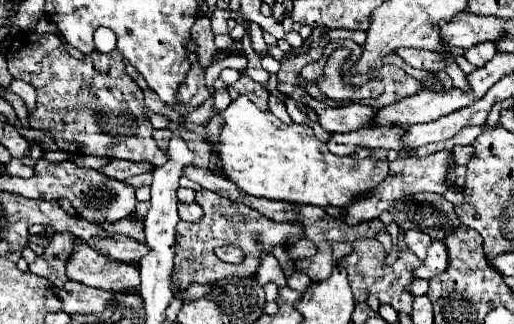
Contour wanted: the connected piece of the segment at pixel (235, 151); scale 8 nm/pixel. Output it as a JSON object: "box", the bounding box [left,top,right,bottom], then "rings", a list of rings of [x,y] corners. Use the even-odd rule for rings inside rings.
{"box":[212,95,388,207],"rings":[[[246,95],[232,101],[222,111],[224,125],[220,137],[212,141],[212,153],[220,157],[224,175],[244,193],[264,199],[304,203],[316,207],[346,207],[354,193],[372,191],[388,175],[388,161],[356,161],[350,155],[338,157],[316,139],[312,127],[282,123],[270,111],[258,109]]]}

